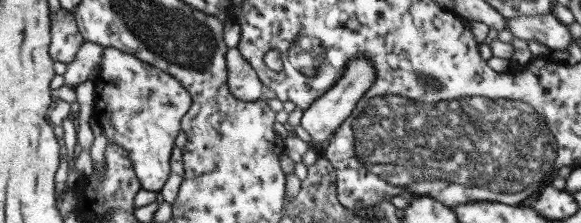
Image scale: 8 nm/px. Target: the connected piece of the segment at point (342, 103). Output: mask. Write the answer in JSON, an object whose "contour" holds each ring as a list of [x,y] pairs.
{"contour":[[[358,56],[348,61],[340,79],[326,93],[316,99],[310,107],[303,110],[301,126],[312,136],[309,143],[310,147],[313,143],[318,145],[318,143],[328,141],[334,135],[338,126],[341,126],[345,121],[350,121],[356,104],[363,99],[367,89],[372,87],[376,76],[377,71],[370,58]]]}

